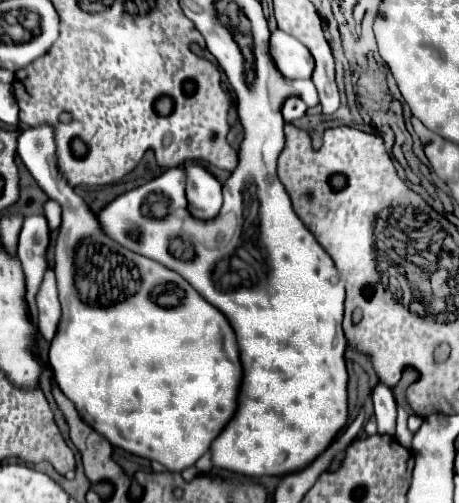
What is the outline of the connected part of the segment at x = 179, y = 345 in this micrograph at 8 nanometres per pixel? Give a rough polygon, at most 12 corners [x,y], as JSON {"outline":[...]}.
{"outline":[[59,172],[59,388],[113,446],[193,466],[237,410],[235,330]]}

